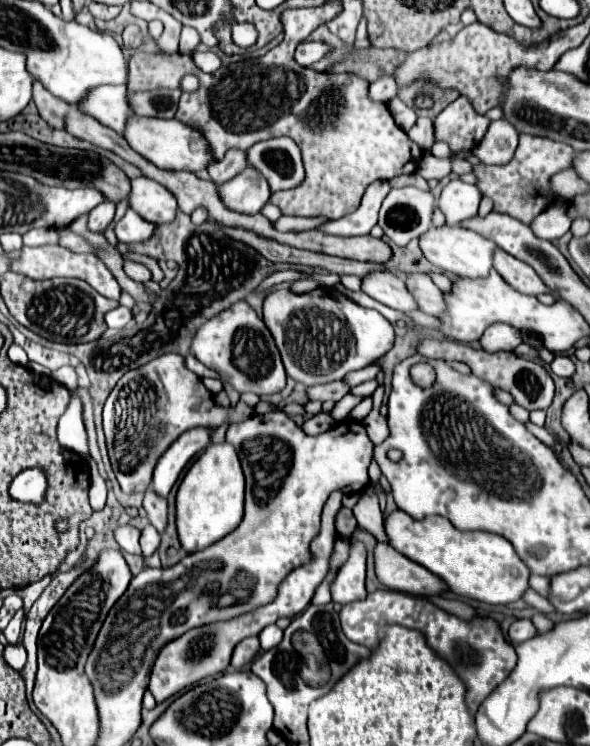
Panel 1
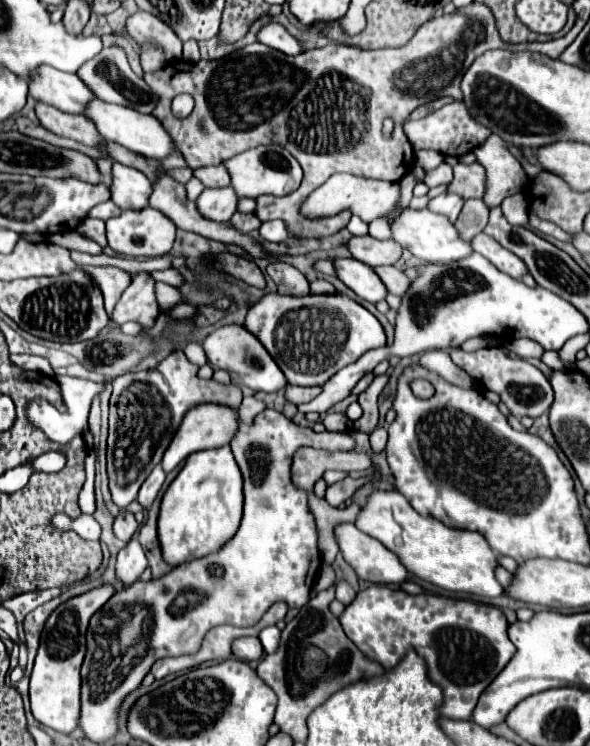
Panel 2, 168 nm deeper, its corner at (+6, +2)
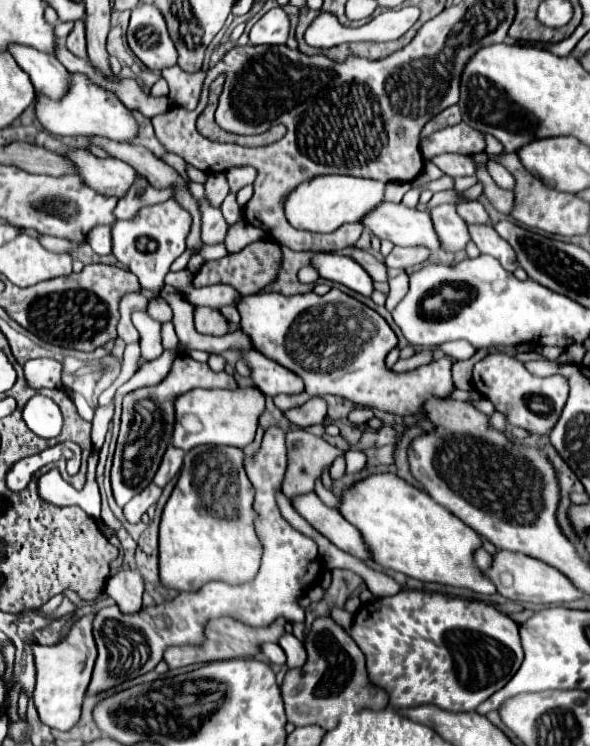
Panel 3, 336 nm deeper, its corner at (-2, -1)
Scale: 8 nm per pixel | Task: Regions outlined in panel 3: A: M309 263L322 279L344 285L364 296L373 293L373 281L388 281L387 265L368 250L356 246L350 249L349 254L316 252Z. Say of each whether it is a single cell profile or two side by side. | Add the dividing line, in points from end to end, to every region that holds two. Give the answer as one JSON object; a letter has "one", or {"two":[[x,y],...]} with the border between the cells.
{"A":{"two":[[349,254],[362,267],[373,280]]}}

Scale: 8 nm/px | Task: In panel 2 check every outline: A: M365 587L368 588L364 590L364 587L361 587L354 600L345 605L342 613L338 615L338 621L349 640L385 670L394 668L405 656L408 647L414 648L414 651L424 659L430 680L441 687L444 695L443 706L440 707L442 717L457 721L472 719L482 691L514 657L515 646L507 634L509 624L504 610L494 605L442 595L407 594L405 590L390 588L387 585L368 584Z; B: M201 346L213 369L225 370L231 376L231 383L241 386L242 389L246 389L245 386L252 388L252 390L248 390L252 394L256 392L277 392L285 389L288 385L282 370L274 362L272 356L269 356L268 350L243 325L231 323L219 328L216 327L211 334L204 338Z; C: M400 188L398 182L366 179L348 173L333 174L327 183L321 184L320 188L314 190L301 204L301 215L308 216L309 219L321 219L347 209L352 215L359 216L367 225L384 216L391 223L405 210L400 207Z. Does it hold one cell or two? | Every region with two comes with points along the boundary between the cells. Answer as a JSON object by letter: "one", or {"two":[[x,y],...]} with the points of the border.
{"A":"one","B":"one","C":"one"}

